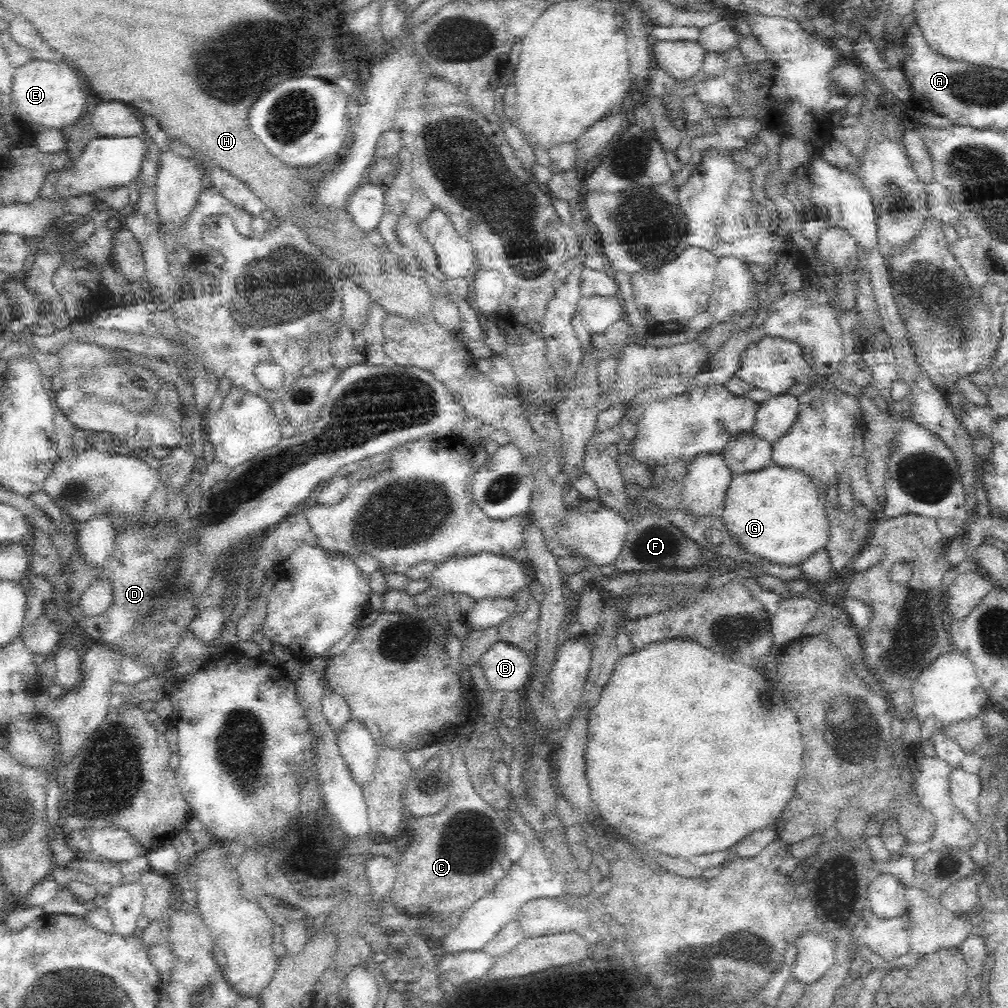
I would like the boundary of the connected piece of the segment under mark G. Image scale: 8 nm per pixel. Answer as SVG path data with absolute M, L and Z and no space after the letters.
M776 464L757 472L734 475L723 502L722 516L728 534L748 553L772 564L800 565L818 549L827 545L830 521L826 503L804 472L776 468Z

